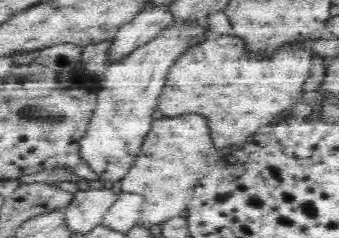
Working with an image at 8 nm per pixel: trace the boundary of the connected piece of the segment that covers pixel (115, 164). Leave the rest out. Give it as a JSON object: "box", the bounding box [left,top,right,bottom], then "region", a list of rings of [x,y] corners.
{"box":[78,18,212,184],"region":[[[205,18],[175,20],[158,30],[150,42],[104,71],[98,82],[100,90],[95,93],[95,111],[78,148],[78,156],[98,179],[111,184],[120,182],[129,173],[145,136],[150,133],[154,106],[170,67],[184,52],[208,38],[212,38],[212,33]]]}

